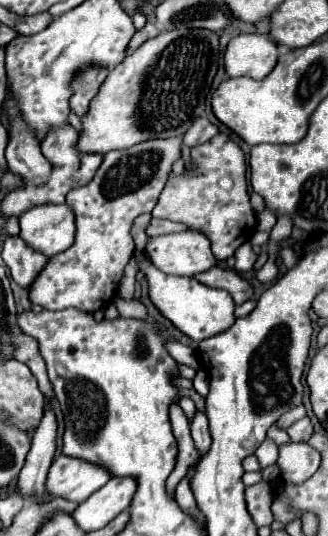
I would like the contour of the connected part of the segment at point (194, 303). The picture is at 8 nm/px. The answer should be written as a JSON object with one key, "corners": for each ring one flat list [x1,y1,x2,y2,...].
{"corners":[[135,250,133,254,135,258,139,258,139,270,145,274,147,284,149,284,149,300,155,304,155,308,185,336,189,336,195,342,201,342,205,338,211,338,213,334,219,334,223,330,227,330,231,326,231,322,235,322,233,310,233,298,231,294,227,294,225,290,215,290,209,288,201,282,197,282,195,278,183,278,183,276,167,276,161,270,157,270,149,258,145,256,145,252]]}

